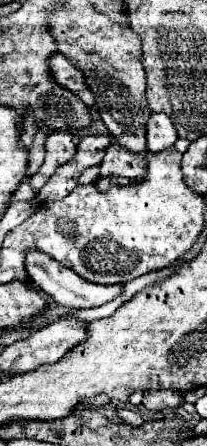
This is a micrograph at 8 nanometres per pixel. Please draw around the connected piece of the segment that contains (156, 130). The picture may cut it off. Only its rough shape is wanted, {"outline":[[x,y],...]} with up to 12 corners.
{"outline":[[166,113],[146,123],[146,147],[158,153],[178,141]]}

